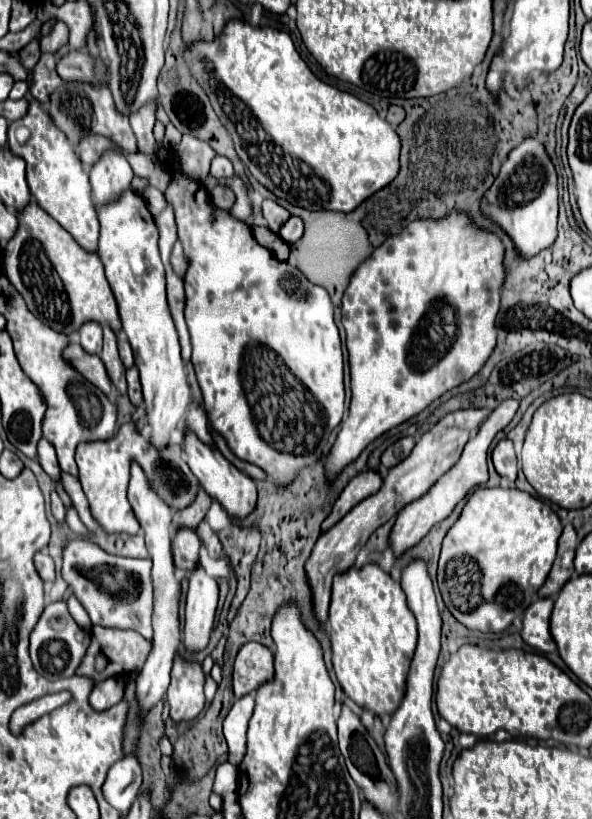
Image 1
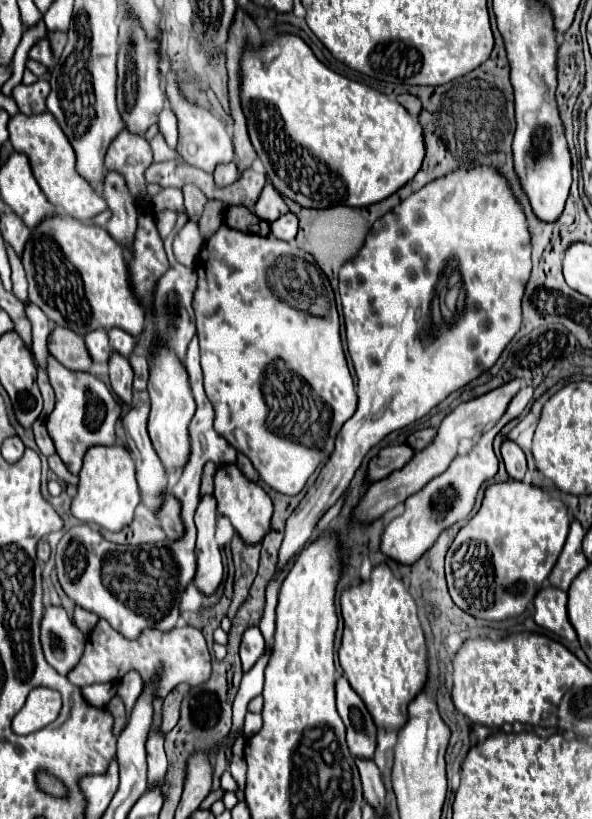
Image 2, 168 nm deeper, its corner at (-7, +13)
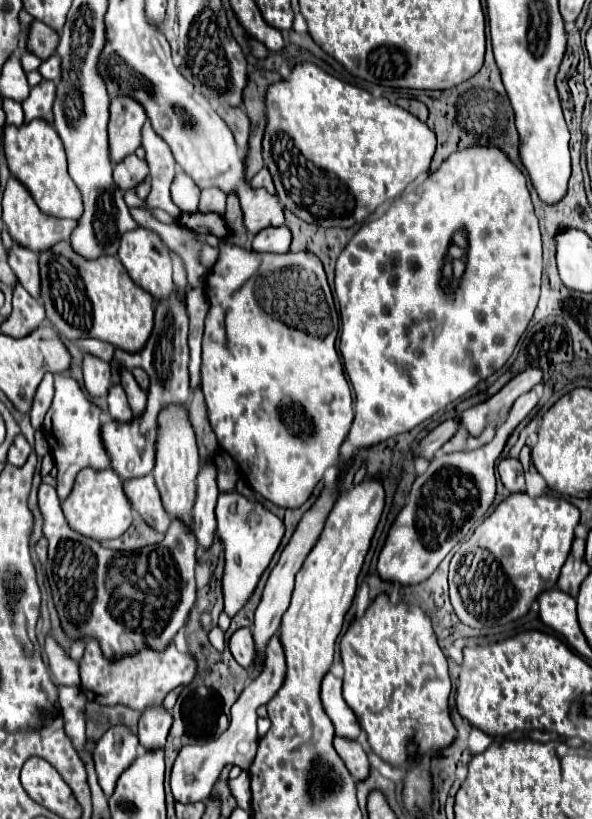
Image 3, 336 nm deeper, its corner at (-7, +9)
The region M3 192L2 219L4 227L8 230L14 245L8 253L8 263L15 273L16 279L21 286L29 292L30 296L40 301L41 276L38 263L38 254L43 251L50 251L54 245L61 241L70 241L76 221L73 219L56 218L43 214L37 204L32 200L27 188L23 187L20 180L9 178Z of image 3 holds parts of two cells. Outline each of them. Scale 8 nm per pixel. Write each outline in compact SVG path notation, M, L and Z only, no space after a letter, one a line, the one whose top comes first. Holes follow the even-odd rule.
M11 177L8 181L3 192L2 219L4 227L8 230L14 243L19 247L28 248L28 250L38 255L43 251L50 251L54 245L61 241L70 241L71 233L76 226L75 220L43 214L20 180Z
M14 243L8 253L8 263L25 291L35 300L40 301L41 276L38 255Z

